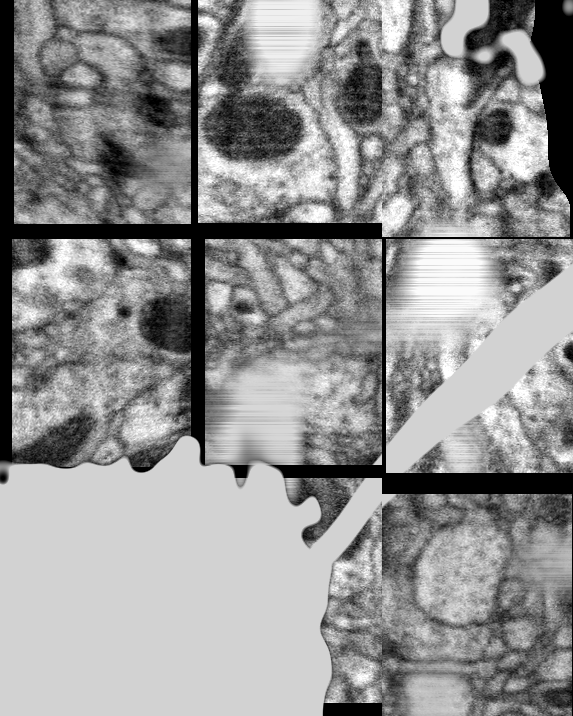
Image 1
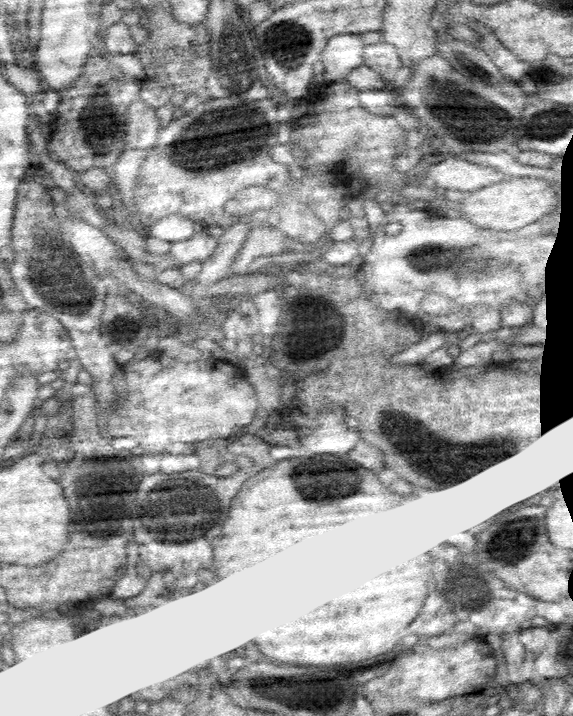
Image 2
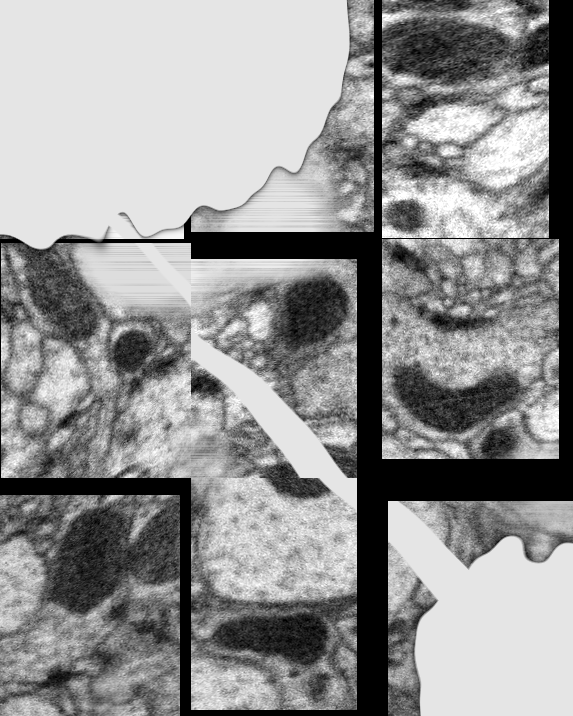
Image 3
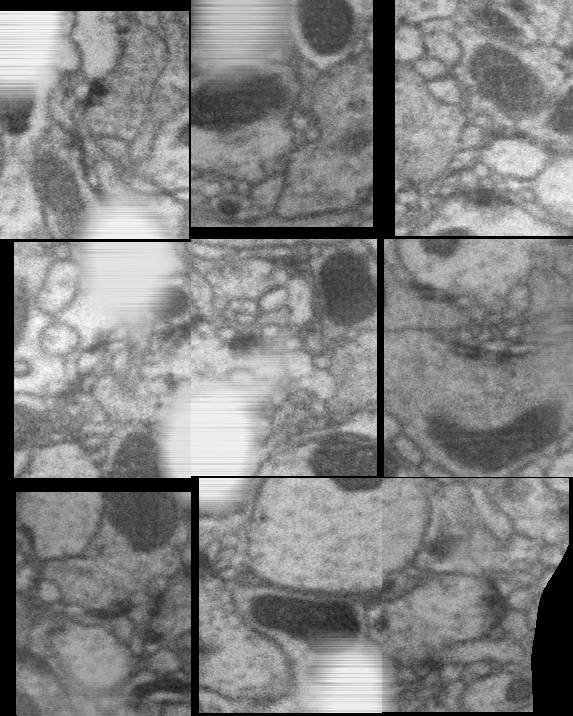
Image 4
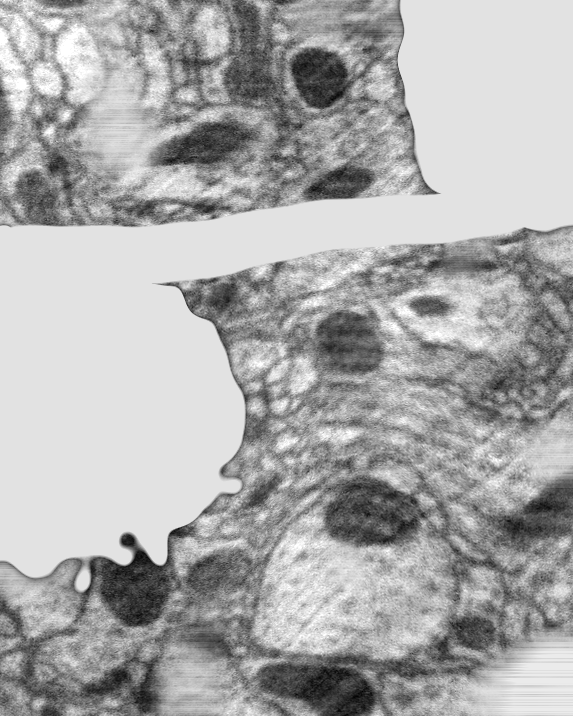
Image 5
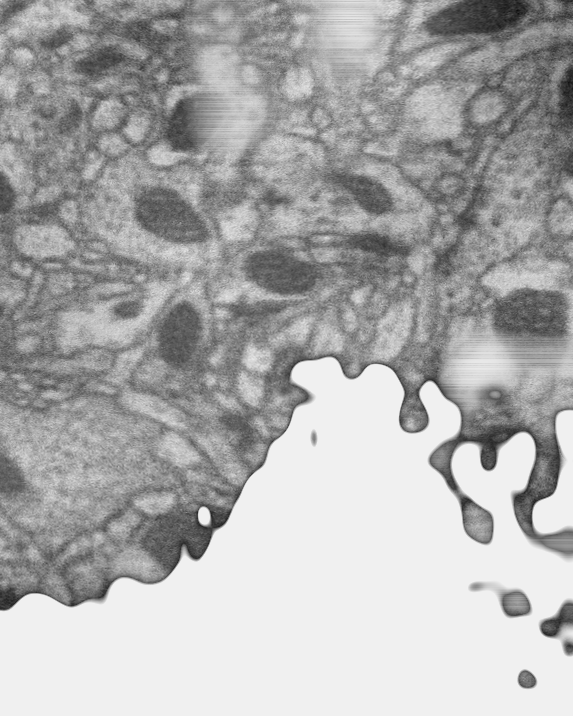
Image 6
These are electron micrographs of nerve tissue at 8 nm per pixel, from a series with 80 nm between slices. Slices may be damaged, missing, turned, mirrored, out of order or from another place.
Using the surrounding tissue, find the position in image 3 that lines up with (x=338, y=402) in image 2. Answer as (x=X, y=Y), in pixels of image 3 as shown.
(x=335, y=394)

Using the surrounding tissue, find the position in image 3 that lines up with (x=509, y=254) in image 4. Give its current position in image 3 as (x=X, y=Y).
(x=455, y=229)

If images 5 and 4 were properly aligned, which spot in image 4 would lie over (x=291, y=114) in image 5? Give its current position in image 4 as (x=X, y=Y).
(x=300, y=64)

